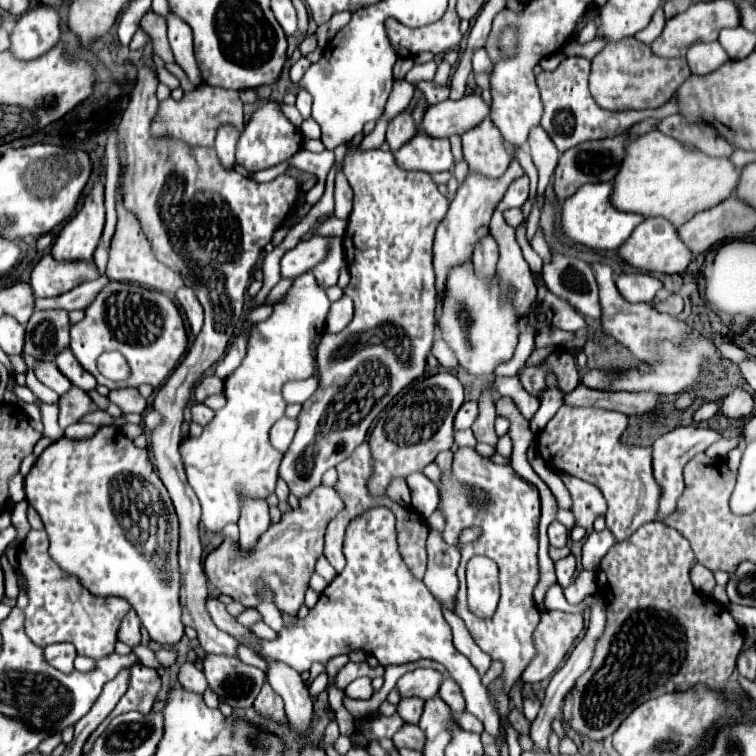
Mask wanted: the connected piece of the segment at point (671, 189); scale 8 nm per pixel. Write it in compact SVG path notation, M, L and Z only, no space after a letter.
M649 131L637 139L633 139L633 143L625 147L623 167L619 167L619 173L613 179L611 205L615 205L615 209L619 209L619 211L639 213L643 217L663 217L671 225L681 227L695 213L711 209L717 203L721 203L723 199L731 197L735 191L735 183L739 183L739 169L735 169L729 159L709 157L701 151L687 151L677 139L667 137L661 131Z

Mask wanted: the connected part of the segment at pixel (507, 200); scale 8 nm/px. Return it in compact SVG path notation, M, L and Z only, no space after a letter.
M523 175L523 177L515 179L515 183L509 185L503 199L497 203L497 209L505 211L511 207L521 207L527 201L527 197L529 197L529 177Z

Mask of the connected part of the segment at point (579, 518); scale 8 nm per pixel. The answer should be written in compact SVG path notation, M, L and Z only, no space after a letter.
M559 473L559 477L571 491L571 497L573 497L571 511L575 515L576 526L584 526L587 532L587 529L593 528L594 521L599 515L605 515L605 511L607 511L605 497L601 495L601 491L595 485L591 485L587 481L579 481L579 479L563 475L563 473Z

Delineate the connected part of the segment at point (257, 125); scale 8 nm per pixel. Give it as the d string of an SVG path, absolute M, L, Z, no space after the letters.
M269 101L261 105L259 109L255 109L245 131L241 133L237 141L237 165L249 171L261 171L261 169L267 169L291 159L299 151L299 147L303 147L301 131L283 115L279 103Z

